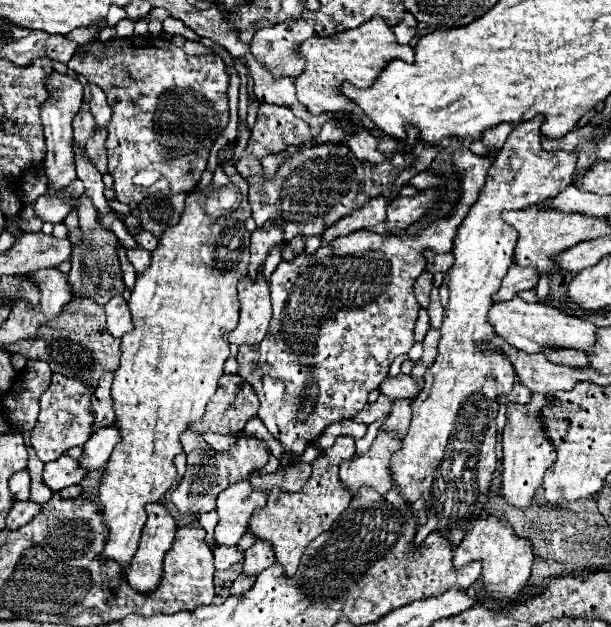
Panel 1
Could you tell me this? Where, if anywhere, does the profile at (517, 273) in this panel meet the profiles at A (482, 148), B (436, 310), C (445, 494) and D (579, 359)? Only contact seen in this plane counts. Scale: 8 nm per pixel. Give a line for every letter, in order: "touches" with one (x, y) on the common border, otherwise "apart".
A: apart
B: apart
C: touches (500, 284)
D: apart

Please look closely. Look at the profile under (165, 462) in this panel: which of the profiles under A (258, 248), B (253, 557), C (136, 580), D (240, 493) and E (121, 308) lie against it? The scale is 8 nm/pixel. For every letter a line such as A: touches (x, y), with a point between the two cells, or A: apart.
A: touches (249, 254)
B: apart
C: touches (140, 534)
D: apart
E: touches (131, 320)

